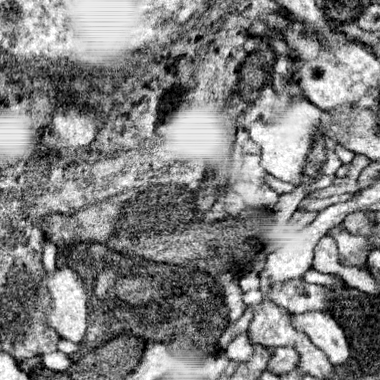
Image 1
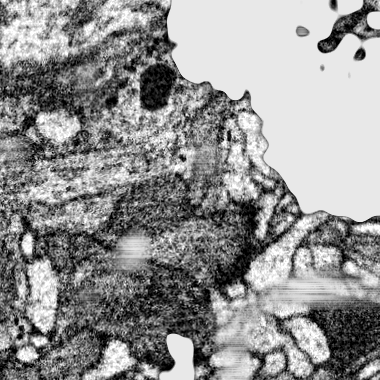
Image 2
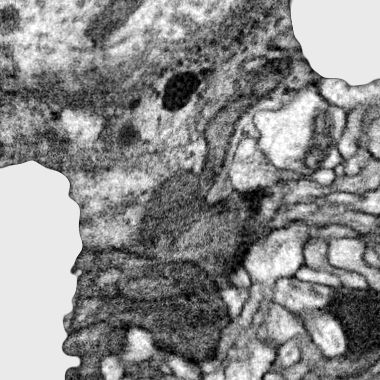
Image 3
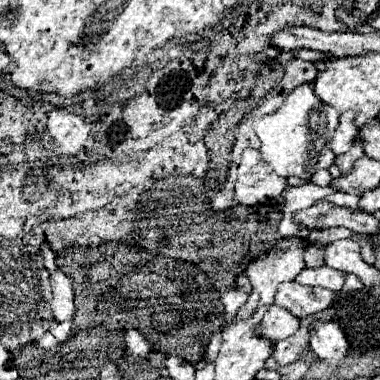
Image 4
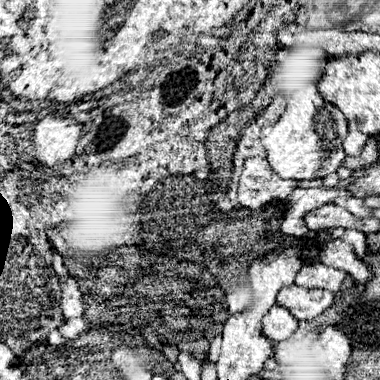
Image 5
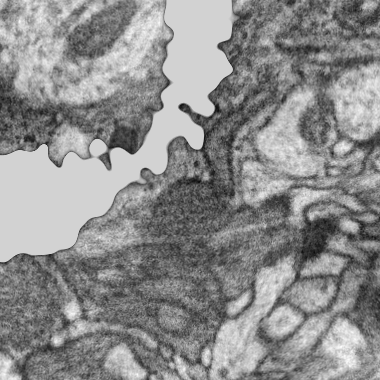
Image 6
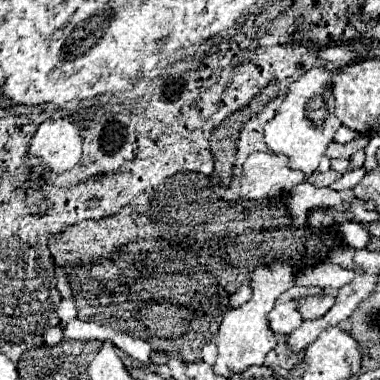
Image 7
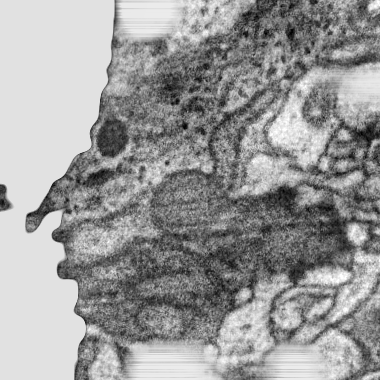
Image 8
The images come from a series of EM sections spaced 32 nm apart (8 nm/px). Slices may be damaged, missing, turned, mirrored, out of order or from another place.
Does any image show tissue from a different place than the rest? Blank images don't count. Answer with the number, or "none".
none

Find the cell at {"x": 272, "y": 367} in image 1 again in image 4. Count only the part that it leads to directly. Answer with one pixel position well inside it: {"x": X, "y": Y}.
{"x": 288, "y": 351}

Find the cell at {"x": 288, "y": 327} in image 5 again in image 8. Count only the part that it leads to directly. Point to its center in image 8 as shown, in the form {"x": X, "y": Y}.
{"x": 288, "y": 317}

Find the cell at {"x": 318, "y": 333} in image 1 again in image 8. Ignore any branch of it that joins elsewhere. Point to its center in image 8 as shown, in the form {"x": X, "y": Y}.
{"x": 333, "y": 359}

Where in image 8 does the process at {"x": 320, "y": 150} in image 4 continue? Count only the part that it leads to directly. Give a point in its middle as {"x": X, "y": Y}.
{"x": 304, "y": 128}

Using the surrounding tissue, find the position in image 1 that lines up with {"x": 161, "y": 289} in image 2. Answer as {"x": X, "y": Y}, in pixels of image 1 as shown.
{"x": 183, "y": 288}

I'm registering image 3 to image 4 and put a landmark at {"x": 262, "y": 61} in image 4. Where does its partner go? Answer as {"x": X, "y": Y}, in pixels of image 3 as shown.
{"x": 268, "y": 63}

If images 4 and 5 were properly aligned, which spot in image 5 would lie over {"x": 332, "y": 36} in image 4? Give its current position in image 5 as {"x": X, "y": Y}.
{"x": 321, "y": 32}

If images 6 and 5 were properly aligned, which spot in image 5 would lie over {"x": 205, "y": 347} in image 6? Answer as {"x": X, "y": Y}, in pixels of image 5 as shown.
{"x": 213, "y": 342}

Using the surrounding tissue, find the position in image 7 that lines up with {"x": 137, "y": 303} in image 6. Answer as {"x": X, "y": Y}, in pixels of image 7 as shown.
{"x": 126, "y": 306}

